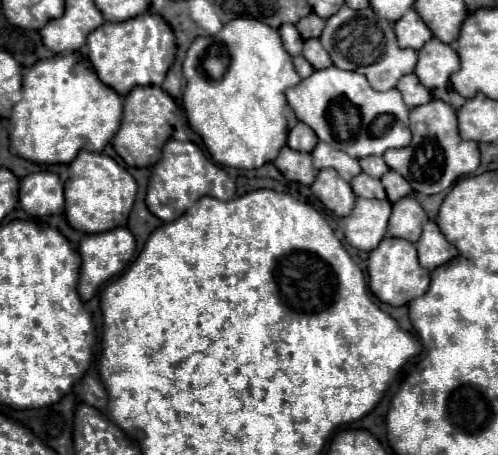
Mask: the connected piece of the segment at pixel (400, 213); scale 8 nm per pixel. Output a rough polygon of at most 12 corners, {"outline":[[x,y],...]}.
{"outline":[[416,198],[392,204],[388,234],[416,242],[428,220]]}

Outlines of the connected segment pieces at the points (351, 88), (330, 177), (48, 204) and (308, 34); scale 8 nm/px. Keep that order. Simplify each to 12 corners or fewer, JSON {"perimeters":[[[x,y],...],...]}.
{"perimeters":[[[316,70],[284,92],[296,118],[352,158],[412,140],[396,88]],[[324,168],[310,186],[336,216],[348,216],[356,196],[336,170]],[[54,172],[20,180],[19,205],[30,216],[64,210],[64,184]],[[312,12],[296,24],[304,40],[318,38],[324,20]]]}

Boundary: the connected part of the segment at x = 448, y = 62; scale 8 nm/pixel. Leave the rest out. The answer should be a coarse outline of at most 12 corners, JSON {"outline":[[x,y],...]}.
{"outline":[[432,38],[414,74],[428,90],[444,88],[460,68],[452,46]]}

